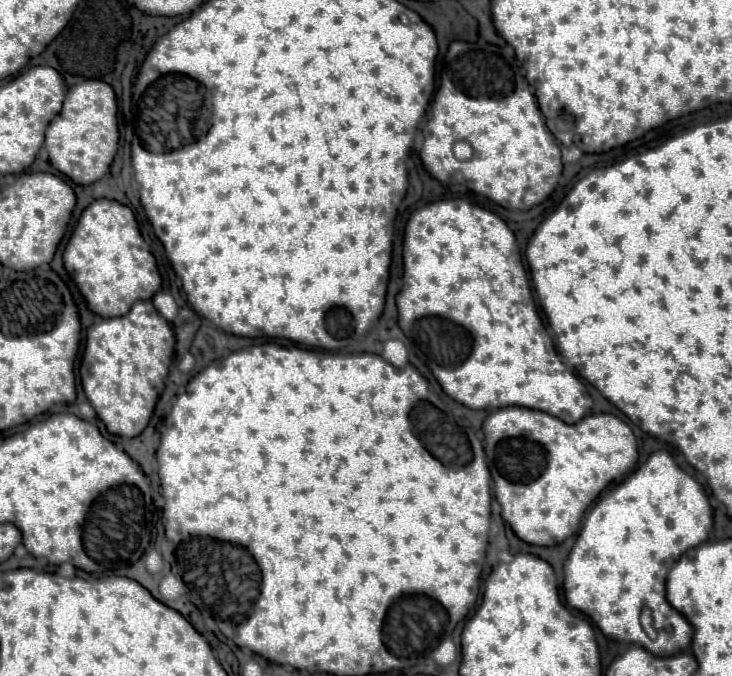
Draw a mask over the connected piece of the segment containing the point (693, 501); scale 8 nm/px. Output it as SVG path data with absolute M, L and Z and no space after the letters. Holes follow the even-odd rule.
M654 452L638 470L634 470L634 474L614 485L606 494L603 492L586 512L576 544L564 564L566 602L574 610L592 618L598 628L614 640L646 646L646 650L654 650L654 654L678 654L682 650L688 650L692 642L692 626L666 598L666 572L686 550L690 550L690 546L698 546L708 538L712 524L714 510L702 484L686 474L674 462L674 456L670 452ZM642 606L648 606L652 610L654 628L658 630L656 640L650 640L642 630Z

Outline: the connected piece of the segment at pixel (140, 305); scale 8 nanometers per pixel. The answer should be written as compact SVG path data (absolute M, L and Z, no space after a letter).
M138 300L128 314L120 318L104 318L88 328L86 350L80 364L82 388L110 434L134 438L148 426L150 416L154 412L154 404L164 390L164 380L168 376L174 358L174 344L176 336L172 326L164 316L158 314L158 310L150 300Z

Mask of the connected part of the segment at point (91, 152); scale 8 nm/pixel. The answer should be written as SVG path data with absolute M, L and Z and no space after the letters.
M86 80L68 90L62 112L50 122L46 130L46 150L50 154L50 162L56 170L72 178L76 184L88 186L100 180L118 150L118 104L114 88L102 80Z

